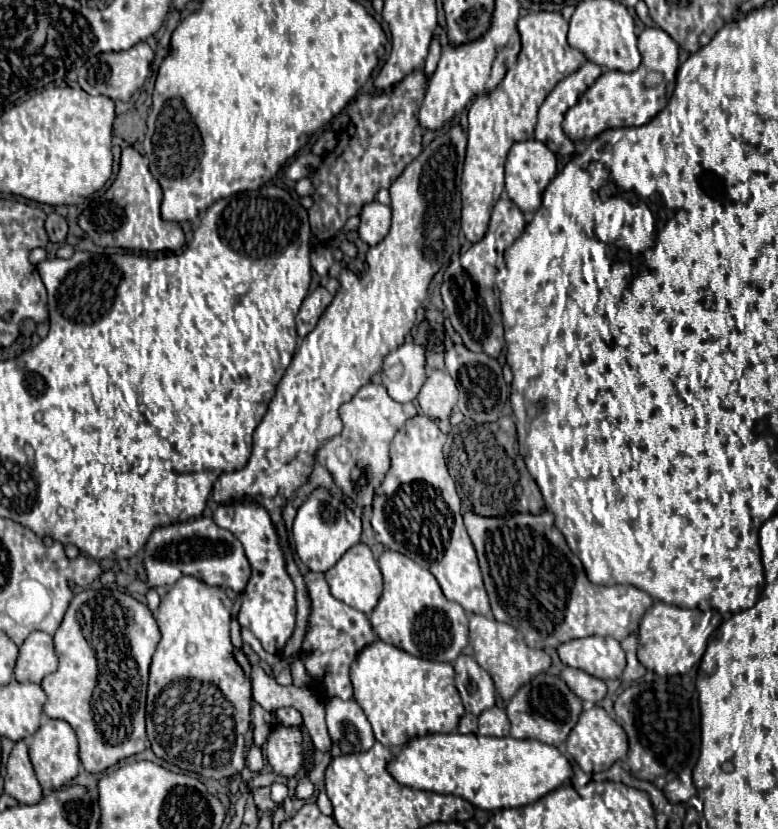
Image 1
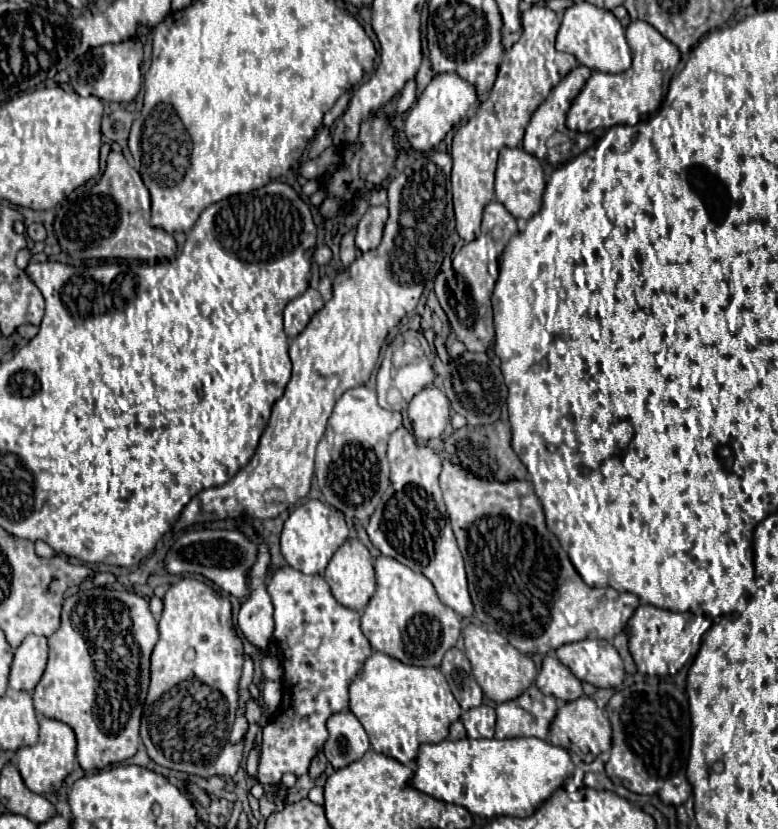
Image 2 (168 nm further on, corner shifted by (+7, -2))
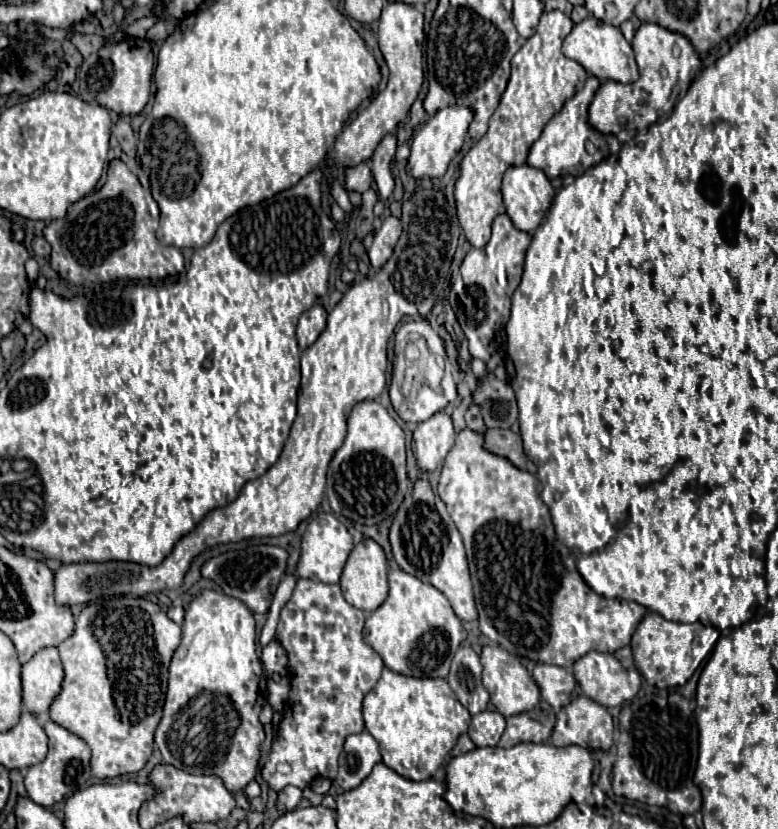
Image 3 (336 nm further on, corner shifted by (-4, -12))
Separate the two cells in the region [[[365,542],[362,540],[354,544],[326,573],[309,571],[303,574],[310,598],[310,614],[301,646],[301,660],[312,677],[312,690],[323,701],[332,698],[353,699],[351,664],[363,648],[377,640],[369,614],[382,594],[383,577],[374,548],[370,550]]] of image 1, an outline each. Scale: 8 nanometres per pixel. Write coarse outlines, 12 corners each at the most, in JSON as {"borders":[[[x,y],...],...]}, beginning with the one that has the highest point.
{"borders":[[[362,540],[325,577],[334,598],[369,615],[382,594],[374,548]],[[303,574],[301,660],[323,699],[353,699],[351,664],[377,640],[369,615]]]}

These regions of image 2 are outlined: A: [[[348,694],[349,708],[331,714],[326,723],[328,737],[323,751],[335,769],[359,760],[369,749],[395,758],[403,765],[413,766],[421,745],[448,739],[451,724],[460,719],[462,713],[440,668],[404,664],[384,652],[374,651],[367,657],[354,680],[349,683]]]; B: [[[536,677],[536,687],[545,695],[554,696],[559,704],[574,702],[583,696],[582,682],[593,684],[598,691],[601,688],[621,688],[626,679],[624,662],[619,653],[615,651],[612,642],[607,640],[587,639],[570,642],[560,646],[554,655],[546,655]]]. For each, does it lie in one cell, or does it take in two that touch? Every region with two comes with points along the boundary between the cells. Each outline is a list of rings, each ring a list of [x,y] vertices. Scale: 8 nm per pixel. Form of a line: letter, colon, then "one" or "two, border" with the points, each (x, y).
A: two, border (348, 708), (362, 725), (371, 748)
B: two, border (555, 654), (567, 668), (581, 682)

